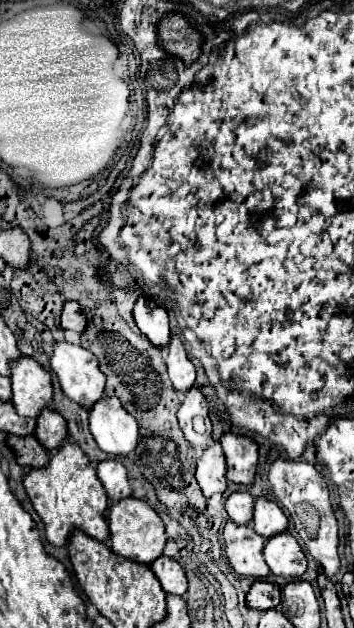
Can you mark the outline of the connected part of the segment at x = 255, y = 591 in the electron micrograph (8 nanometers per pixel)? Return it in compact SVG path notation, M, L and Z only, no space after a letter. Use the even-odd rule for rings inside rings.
M255 581L247 593L247 605L251 609L259 609L259 611L267 611L277 607L281 601L281 591L275 583L267 583L267 581Z

